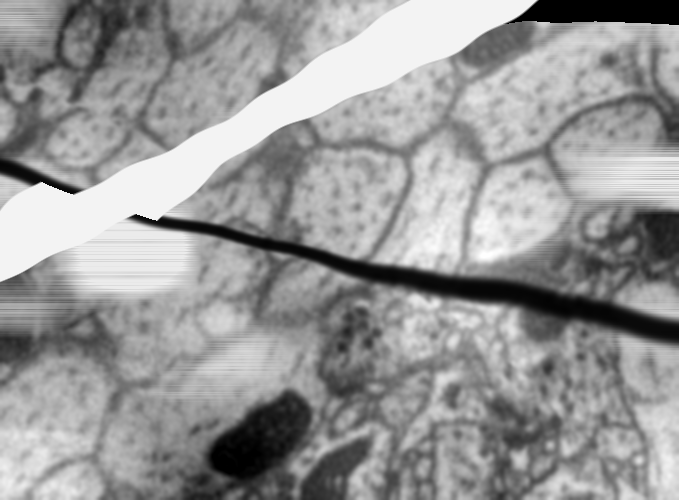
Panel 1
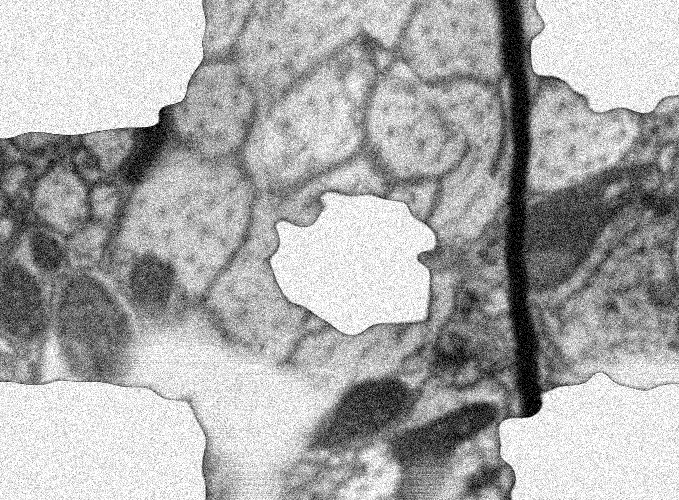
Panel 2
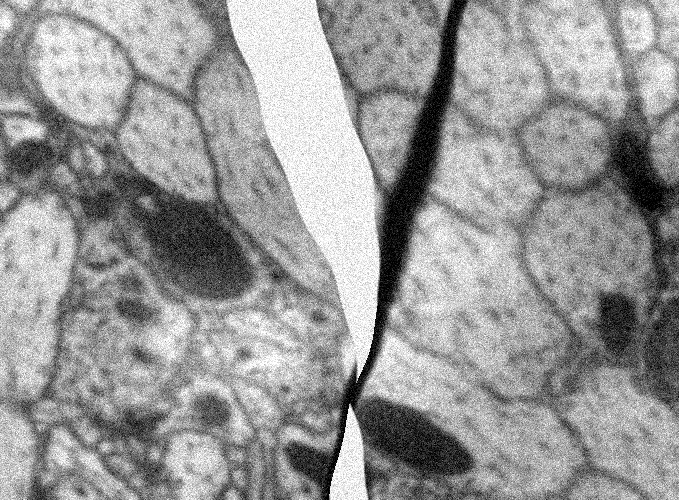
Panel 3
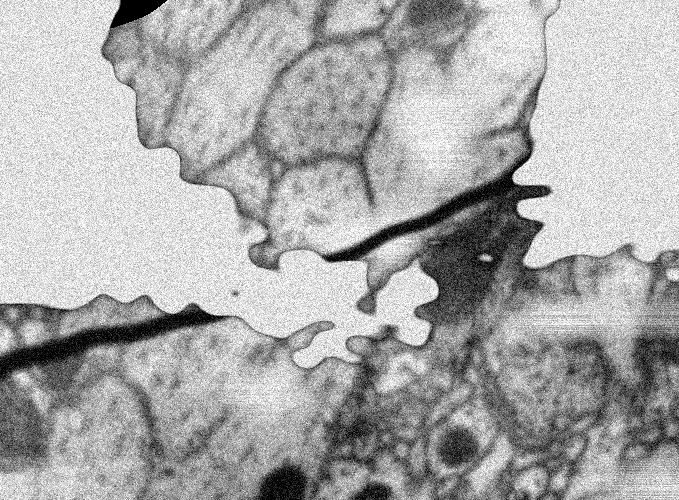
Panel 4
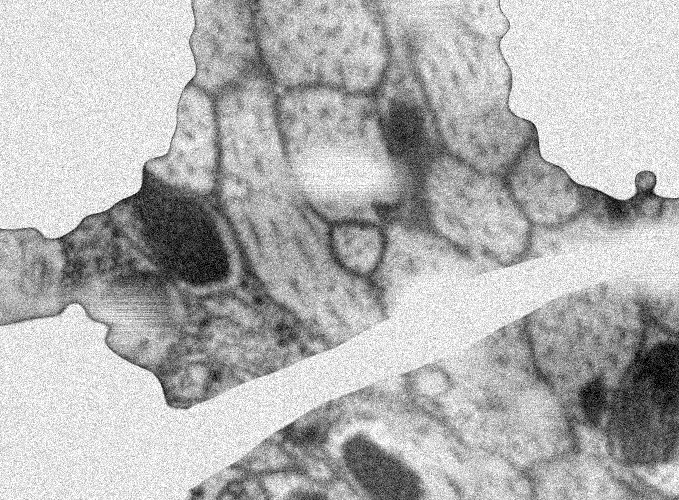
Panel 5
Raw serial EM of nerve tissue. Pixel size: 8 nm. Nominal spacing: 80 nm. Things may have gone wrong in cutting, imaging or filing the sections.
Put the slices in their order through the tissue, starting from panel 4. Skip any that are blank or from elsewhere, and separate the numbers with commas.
4, 2, 3, 1, 5

